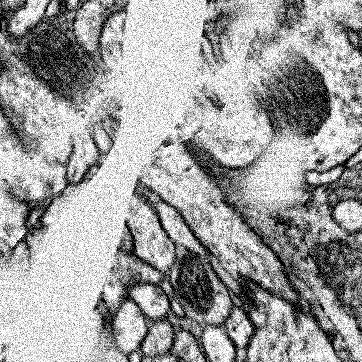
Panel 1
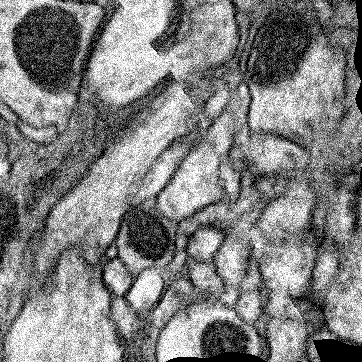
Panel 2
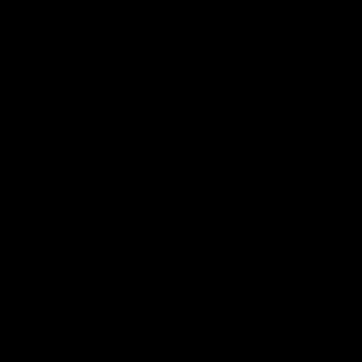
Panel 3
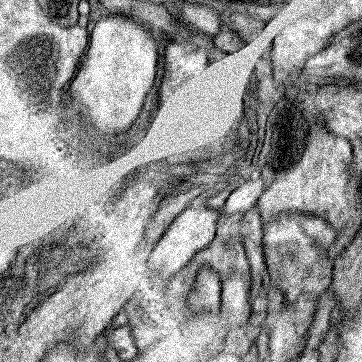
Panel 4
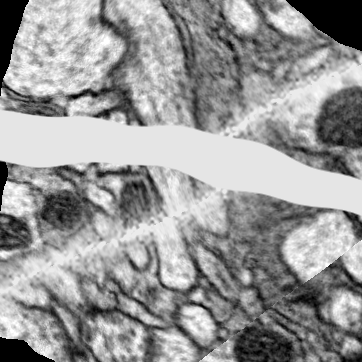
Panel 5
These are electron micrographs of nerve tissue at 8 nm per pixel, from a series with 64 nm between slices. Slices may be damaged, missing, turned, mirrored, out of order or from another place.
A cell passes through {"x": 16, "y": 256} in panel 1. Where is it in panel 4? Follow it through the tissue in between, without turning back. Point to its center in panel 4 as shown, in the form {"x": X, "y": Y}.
{"x": 261, "y": 307}

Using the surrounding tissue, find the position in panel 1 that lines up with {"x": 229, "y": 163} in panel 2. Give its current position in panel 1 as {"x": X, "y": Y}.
{"x": 39, "y": 230}

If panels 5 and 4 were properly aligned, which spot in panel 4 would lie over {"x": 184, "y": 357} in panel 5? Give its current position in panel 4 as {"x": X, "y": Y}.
{"x": 283, "y": 189}

